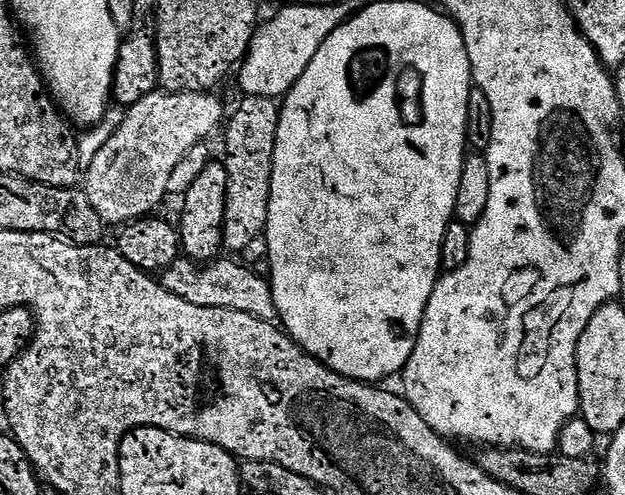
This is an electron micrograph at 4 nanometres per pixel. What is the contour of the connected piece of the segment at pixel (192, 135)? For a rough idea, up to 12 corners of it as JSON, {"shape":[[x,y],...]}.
{"shape":[[211,92],[137,100],[85,166],[104,223],[158,211],[223,118]]}

